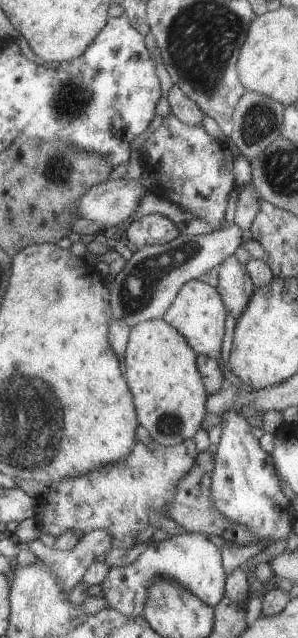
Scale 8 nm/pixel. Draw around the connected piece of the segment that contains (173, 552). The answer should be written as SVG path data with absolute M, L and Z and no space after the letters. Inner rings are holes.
M186 532L172 535L167 540L154 540L148 548L128 566L110 567L102 582L102 594L110 608L130 618L143 616L144 602L148 600L148 588L156 578L170 578L184 586L206 604L215 607L225 596L225 573L220 549L204 533Z

